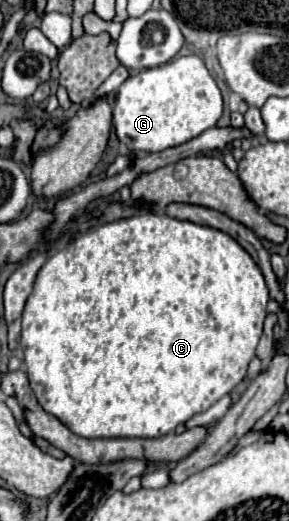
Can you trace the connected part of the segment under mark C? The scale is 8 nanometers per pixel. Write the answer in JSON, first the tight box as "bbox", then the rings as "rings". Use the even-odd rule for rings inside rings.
{"bbox":[22,213,270,439],"rings":[[[136,213],[112,223],[96,225],[96,229],[78,235],[66,245],[66,249],[48,257],[36,275],[34,291],[30,293],[24,313],[22,313],[22,349],[28,367],[30,387],[38,403],[58,417],[70,431],[86,439],[98,437],[162,437],[176,429],[176,425],[186,423],[192,415],[206,411],[222,395],[230,393],[248,371],[248,365],[256,353],[258,339],[262,335],[262,325],[266,319],[266,305],[270,299],[270,289],[264,275],[250,253],[228,233],[214,227],[178,221],[170,215],[156,213]]]}

